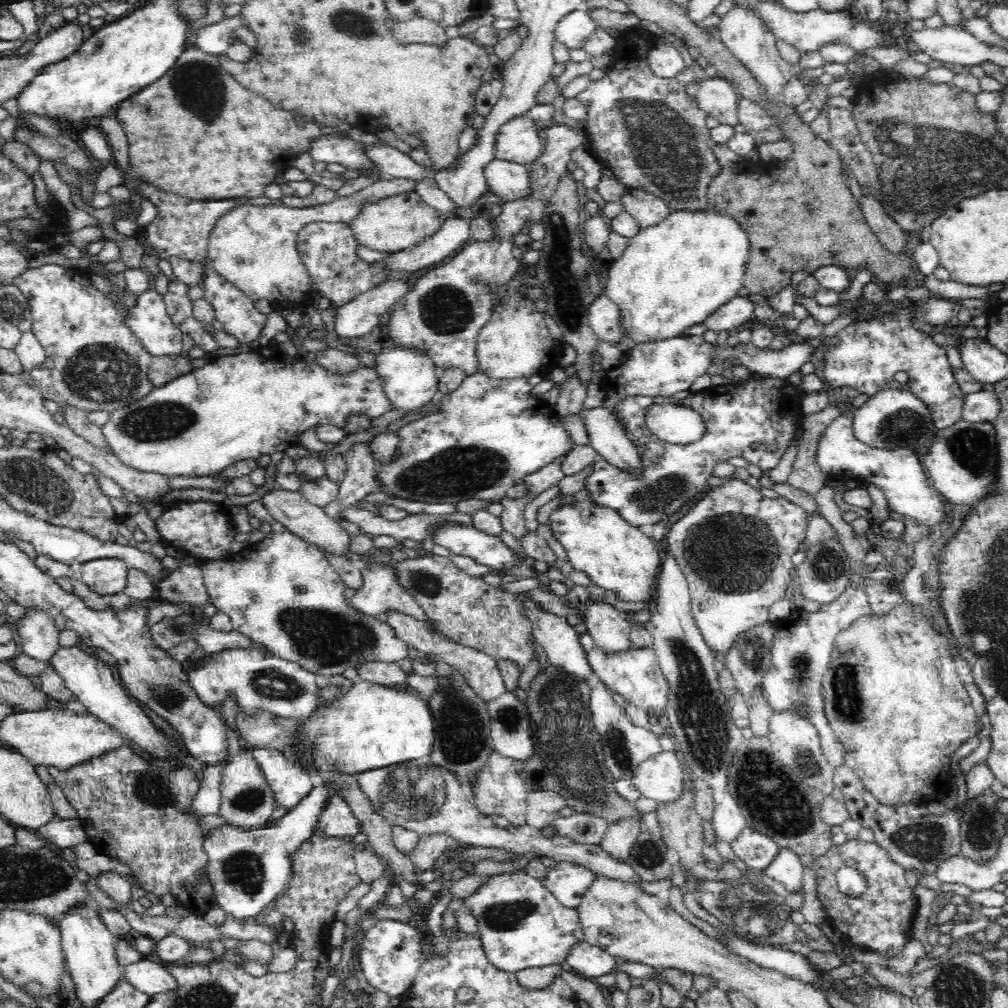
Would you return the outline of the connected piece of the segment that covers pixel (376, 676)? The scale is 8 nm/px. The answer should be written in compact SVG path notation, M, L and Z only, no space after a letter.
M374 662L356 668L359 680L381 684L394 689L408 689L406 673L395 662Z

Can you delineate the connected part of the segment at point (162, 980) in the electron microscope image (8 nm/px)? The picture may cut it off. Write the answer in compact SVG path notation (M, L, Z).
M146 957L123 966L121 976L122 980L151 997L177 989L178 986L164 965Z

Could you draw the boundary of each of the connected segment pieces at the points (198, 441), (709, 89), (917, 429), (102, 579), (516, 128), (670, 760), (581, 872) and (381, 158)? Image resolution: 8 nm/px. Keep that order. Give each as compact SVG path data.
M245 352L234 355L214 357L207 360L206 364L201 368L195 368L188 374L183 374L179 378L168 382L165 386L154 388L153 393L109 413L109 421L106 421L101 427L107 448L122 464L139 470L140 472L154 472L164 476L206 476L220 473L238 462L238 460L246 460L246 458L256 458L260 455L274 454L278 451L284 452L291 445L297 444L298 437L304 434L308 429L316 429L318 424L336 425L342 429L348 424L350 416L368 416L373 419L386 414L390 410L390 404L387 401L386 394L383 393L382 380L375 368L354 366L348 371L341 371L338 374L328 372L319 364L308 364L300 358L292 358L292 356L284 356L284 358L264 358L258 352Z
M716 76L699 80L695 99L704 113L717 118L721 124L736 126L739 123L739 95L729 79Z
M901 388L880 390L858 408L853 408L854 436L860 442L872 447L885 447L886 450L906 448L912 451L922 462L928 458L928 448L937 429L928 406L913 392Z
M97 558L78 566L80 579L103 597L119 596L125 589L128 565L115 558Z
M522 115L513 118L499 128L495 153L500 160L530 166L542 154L540 132L534 121Z
M662 751L636 768L633 784L644 798L659 804L674 804L684 792L682 763L677 751Z
M547 861L548 874L543 880L545 887L562 903L577 908L582 894L594 880L592 870L570 862Z
M384 143L365 144L365 146L368 157L384 175L384 180L406 178L419 182L423 178L434 176L434 173L410 159L408 153L402 153Z

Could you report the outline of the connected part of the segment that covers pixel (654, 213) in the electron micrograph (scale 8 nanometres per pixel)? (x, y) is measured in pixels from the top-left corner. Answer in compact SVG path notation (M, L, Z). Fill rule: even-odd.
M625 187L619 199L624 211L638 221L641 229L656 226L672 211L665 200L637 187Z

